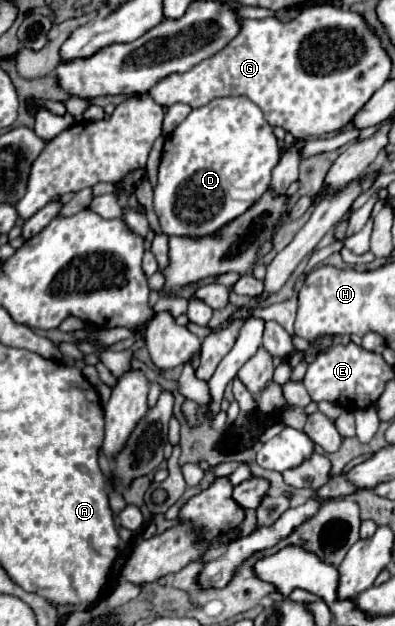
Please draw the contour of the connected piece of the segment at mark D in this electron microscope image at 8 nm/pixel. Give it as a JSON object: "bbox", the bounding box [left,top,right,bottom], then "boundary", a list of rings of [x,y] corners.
{"bbox":[155,98,279,236],"boundary":[[[215,98],[195,108],[163,146],[155,212],[167,236],[207,236],[243,214],[269,188],[279,146],[269,122],[249,98]]]}

